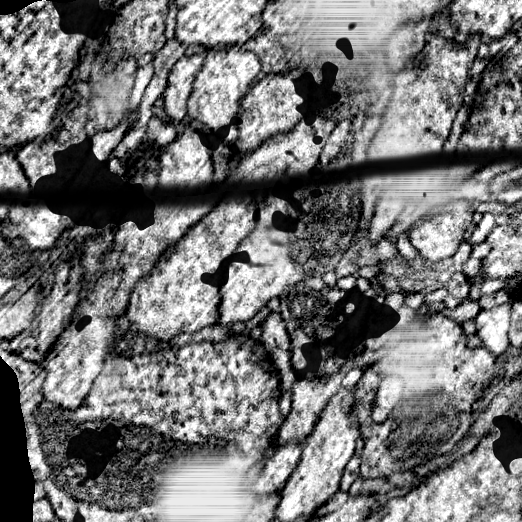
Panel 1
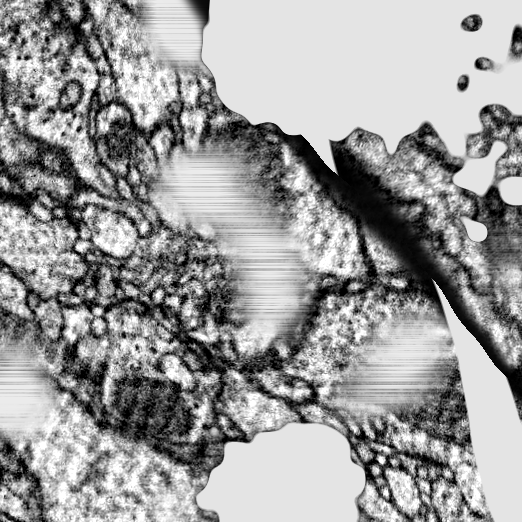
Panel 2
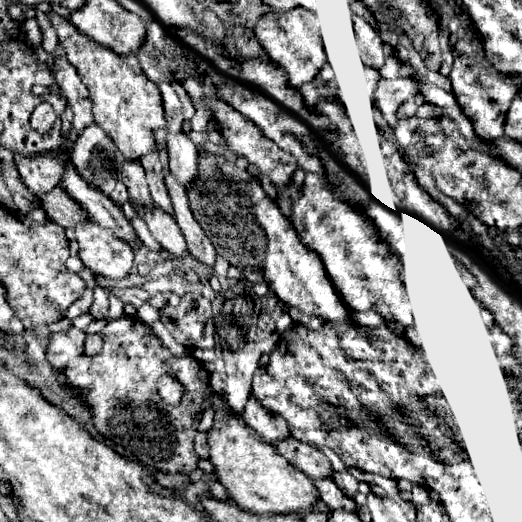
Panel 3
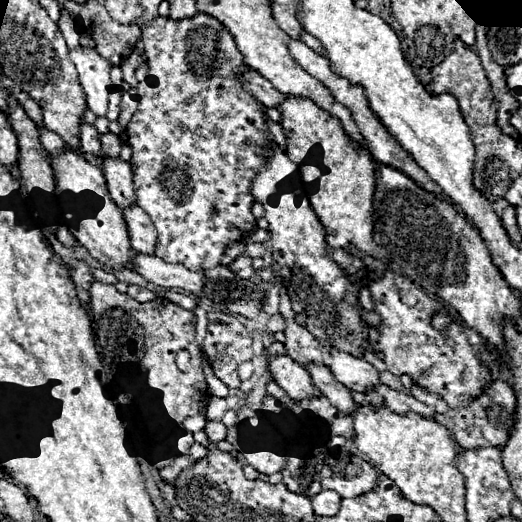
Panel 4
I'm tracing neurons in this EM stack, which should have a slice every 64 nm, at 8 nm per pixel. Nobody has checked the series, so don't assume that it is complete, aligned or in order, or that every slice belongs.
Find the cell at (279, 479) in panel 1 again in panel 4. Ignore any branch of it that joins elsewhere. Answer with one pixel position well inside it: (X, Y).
(117, 174)

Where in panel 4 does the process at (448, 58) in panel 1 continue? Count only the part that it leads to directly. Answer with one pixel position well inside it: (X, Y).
(417, 452)

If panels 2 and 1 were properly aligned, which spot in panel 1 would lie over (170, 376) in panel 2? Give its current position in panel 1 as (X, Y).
(394, 400)

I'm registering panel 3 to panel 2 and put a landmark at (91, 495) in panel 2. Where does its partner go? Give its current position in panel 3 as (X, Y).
(78, 513)

